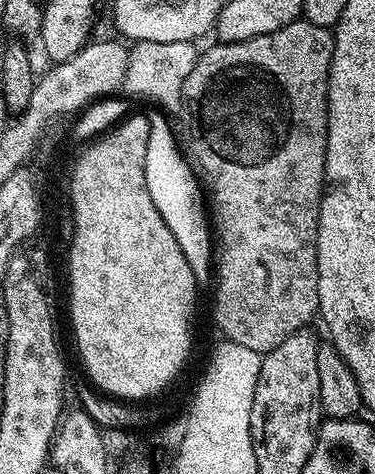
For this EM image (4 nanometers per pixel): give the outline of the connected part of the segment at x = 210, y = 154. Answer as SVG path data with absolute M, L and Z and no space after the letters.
M300 19L300 20L297 20L297 21L294 21L294 22L293 22L293 23L289 23L289 24L288 24L288 25L286 25L286 26L285 26L285 27L281 27L281 28L280 28L280 29L278 29L278 30L277 30L277 31L269 31L269 35L257 35L257 36L256 36L256 37L254 37L254 38L253 38L253 39L245 39L245 40L244 40L244 41L225 41L225 42L222 42L222 43L215 43L215 46L213 46L213 47L212 47L212 49L207 49L207 50L206 50L206 49L205 49L205 48L204 48L204 49L203 49L203 50L202 50L202 52L200 52L200 55L199 55L199 58L198 58L198 59L197 59L197 63L196 63L196 64L195 64L195 66L194 66L194 67L193 67L193 71L189 71L189 79L185 79L185 87L184 87L184 88L183 88L183 103L182 103L182 106L181 106L181 112L180 112L180 113L179 113L179 114L178 114L178 116L179 116L179 115L180 115L180 117L179 117L179 127L178 127L178 123L177 123L177 140L178 140L178 148L179 148L179 150L180 150L180 152L181 152L181 153L182 153L182 155L183 155L183 157L184 157L184 159L185 159L185 160L186 160L186 161L187 161L187 163L188 163L188 167L189 167L189 168L191 168L191 169L192 169L192 171L193 171L193 172L194 172L194 173L195 173L195 177L196 177L196 179L197 179L197 180L198 180L198 181L199 181L199 184L200 184L200 186L201 186L201 188L202 188L202 192L203 192L203 193L204 193L204 194L205 194L205 201L206 201L206 204L207 204L207 205L208 205L208 206L209 206L209 213L210 213L210 217L209 217L209 221L210 221L210 224L211 224L211 225L212 225L212 226L213 226L213 253L214 253L214 257L213 257L213 286L214 286L214 285L215 285L215 321L216 321L216 323L217 323L217 324L219 324L219 329L220 329L220 331L221 331L221 332L223 332L223 334L222 334L222 336L223 336L223 337L224 337L224 338L226 338L226 340L228 340L228 341L232 341L232 342L233 342L233 343L241 343L241 347L249 347L249 348L250 348L250 349L252 349L252 350L253 350L253 351L257 351L257 352L258 352L258 353L260 353L260 355L262 355L262 354L265 354L265 353L268 353L268 352L269 352L269 351L273 351L273 347L277 347L277 346L278 346L278 345L280 345L280 344L281 344L281 343L285 343L285 339L289 339L289 335L293 335L293 334L294 334L294 333L295 333L295 332L296 332L296 331L298 331L298 330L299 330L299 329L305 329L305 328L308 328L308 326L310 326L310 325L311 325L311 324L312 324L312 323L311 323L311 322L310 322L310 321L311 321L311 320L313 320L313 319L314 319L314 320L316 320L316 317L317 317L317 314L318 314L318 312L319 312L319 276L318 276L318 275L317 275L317 235L318 235L318 234L319 234L319 208L320 208L320 207L321 207L321 203L322 203L322 202L323 202L323 190L324 190L324 188L325 188L325 182L326 182L326 179L327 179L327 84L328 84L328 83L329 83L329 71L330 71L330 70L331 70L331 56L332 56L332 55L333 55L333 43L334 43L334 42L335 42L335 39L334 39L334 36L333 36L333 33L332 33L332 30L331 30L331 29L326 29L326 28L325 28L325 27L317 27L317 23L309 23L309 22L308 22L308 21L304 21L304 20L302 20L302 19Z

